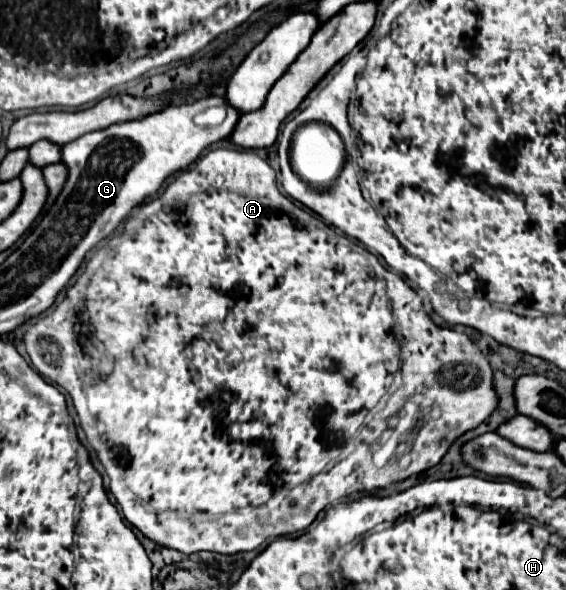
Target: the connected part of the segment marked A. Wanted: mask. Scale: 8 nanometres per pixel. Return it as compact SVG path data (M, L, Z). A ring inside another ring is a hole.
M211 150L179 174L181 176L177 176L161 196L143 204L137 214L127 220L123 234L115 236L109 244L97 250L81 278L77 278L77 282L67 290L69 296L55 308L53 314L35 322L23 338L37 372L47 376L71 396L89 447L99 456L111 480L109 490L117 498L123 516L147 538L185 554L201 550L219 554L255 550L267 538L305 530L319 510L331 506L347 494L391 486L407 476L435 466L457 436L479 426L495 410L497 394L493 390L491 364L481 350L465 334L433 324L421 306L421 298L401 280L399 274L383 268L371 252L325 226L313 212L297 206L287 196L281 196L275 184L275 170L263 158L239 150ZM79 284L85 284L85 290L77 290ZM389 292L401 292L401 298L407 296L409 302L415 302L415 316L409 316L409 302L401 302L399 296L391 302ZM391 374L393 383L382 414L375 414L361 428L355 450L345 460L339 460L343 444L355 436L367 410L371 410L387 392ZM317 496L327 496L327 500L313 506Z

